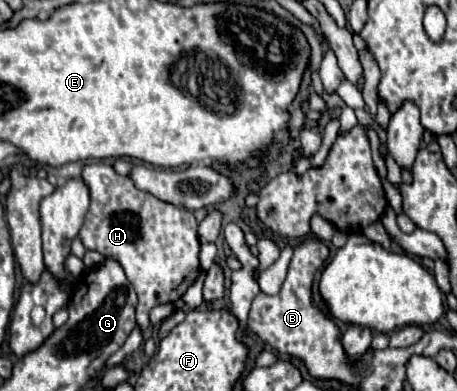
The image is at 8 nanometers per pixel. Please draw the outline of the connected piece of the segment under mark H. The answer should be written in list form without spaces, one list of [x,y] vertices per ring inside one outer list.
[[[88,164],[80,178],[90,190],[90,208],[80,230],[80,240],[86,250],[96,250],[124,268],[138,294],[136,320],[146,328],[148,312],[158,304],[182,298],[200,274],[200,240],[194,212],[164,204],[152,194],[138,190],[128,176],[116,174],[110,164]]]

